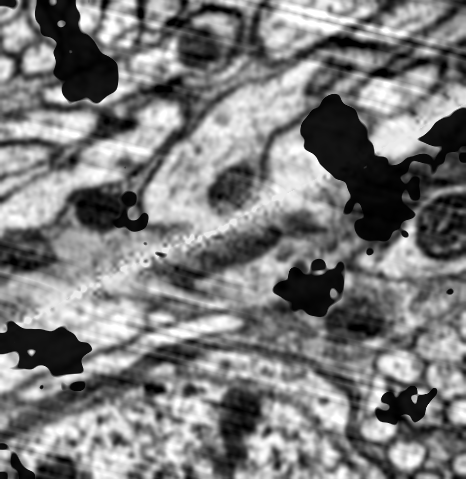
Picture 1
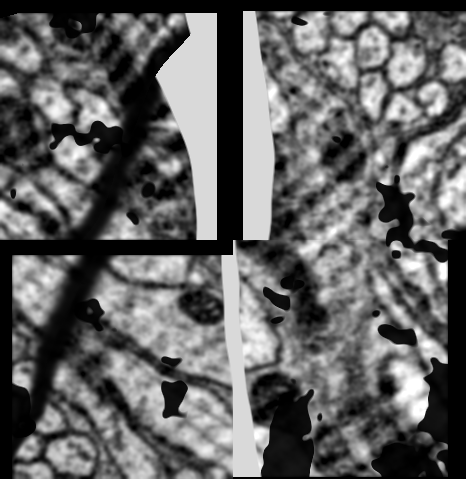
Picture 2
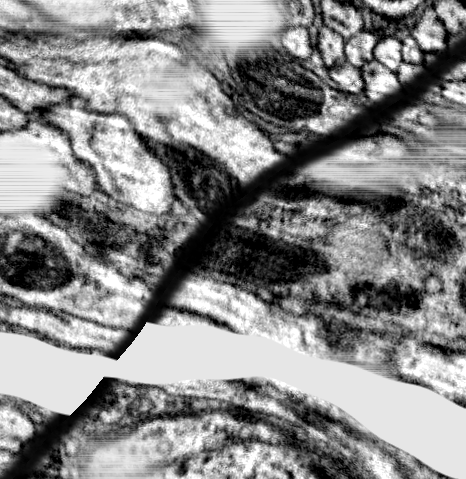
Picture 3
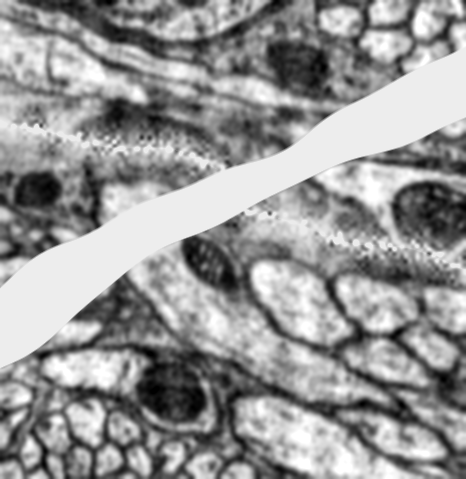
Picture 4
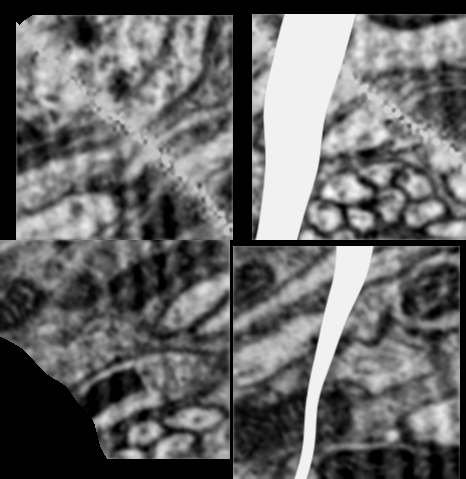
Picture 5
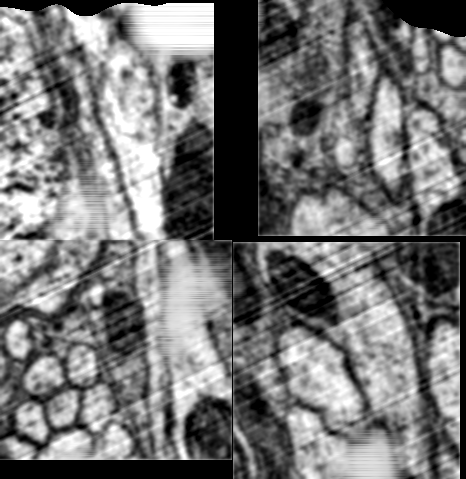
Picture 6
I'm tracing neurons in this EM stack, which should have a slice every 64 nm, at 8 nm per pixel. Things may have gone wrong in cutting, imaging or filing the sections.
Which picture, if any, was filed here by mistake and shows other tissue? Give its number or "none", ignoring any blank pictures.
none

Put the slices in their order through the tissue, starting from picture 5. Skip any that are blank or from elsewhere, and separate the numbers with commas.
5, 3, 6, 4, 1, 2

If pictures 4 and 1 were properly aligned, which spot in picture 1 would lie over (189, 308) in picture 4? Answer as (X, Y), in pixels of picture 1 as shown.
(221, 128)

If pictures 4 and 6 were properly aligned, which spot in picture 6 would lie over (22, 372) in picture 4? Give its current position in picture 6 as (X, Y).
(427, 81)

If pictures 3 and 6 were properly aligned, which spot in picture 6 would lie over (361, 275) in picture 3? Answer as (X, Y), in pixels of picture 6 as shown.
(196, 95)

